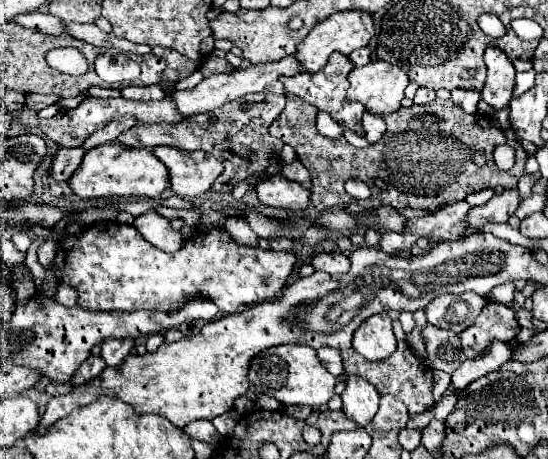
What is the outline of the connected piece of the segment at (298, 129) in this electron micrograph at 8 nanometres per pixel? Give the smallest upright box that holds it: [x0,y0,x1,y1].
[269,94,527,210]

